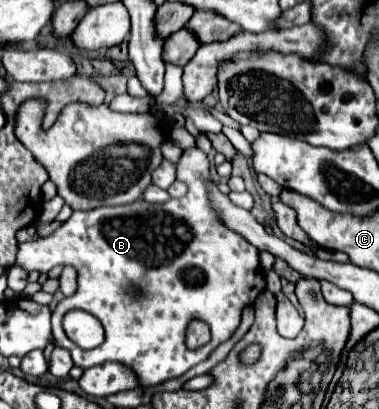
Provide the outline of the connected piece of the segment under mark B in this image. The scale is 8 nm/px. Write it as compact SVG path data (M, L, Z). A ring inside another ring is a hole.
M195 147L183 151L183 157L177 163L179 179L199 179L189 187L189 193L181 199L169 199L167 203L147 203L143 199L119 205L119 207L97 207L93 211L75 211L65 225L53 233L51 237L21 243L17 253L17 265L27 271L41 271L47 273L55 265L71 265L77 269L79 275L79 289L73 297L63 299L53 311L53 337L59 347L71 351L73 363L81 369L89 369L93 365L101 365L107 361L115 361L127 365L135 375L141 387L159 385L167 379L181 377L185 371L195 367L197 363L205 361L221 343L225 343L241 323L243 309L251 307L259 293L265 291L265 277L259 265L259 249L249 245L243 237L237 237L231 229L221 225L219 213L213 209L209 201L209 159L207 155ZM133 283L139 283L143 295L133 301L129 289ZM81 309L95 315L101 325L105 327L105 343L95 349L81 349L77 347L67 335L61 325L63 317L73 311ZM191 321L203 321L211 329L211 343L191 351L185 345L185 331Z

